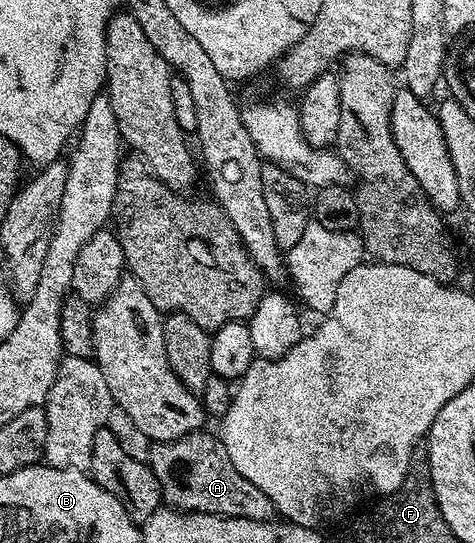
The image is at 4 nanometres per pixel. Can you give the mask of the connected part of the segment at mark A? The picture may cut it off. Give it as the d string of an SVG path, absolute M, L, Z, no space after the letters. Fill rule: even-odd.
M206 431L189 433L174 441L159 441L150 448L148 464L153 468L155 479L159 479L162 502L168 508L183 513L215 513L219 517L250 517L256 521L267 521L274 516L271 499L235 471L227 447L223 447L220 436L213 437Z

